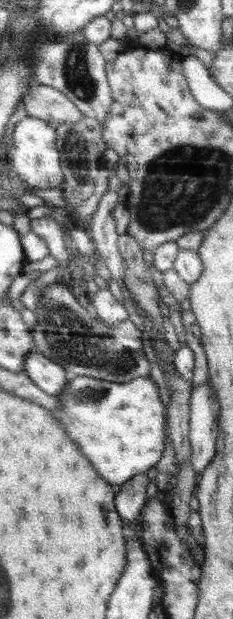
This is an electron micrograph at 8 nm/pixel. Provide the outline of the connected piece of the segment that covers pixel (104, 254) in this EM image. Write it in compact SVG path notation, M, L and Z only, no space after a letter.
M106 189L89 223L89 234L95 243L96 253L101 257L107 269L109 269L111 277L119 281L124 299L129 300L134 305L135 311L144 319L144 313L137 307L122 278L124 270L123 260L121 260L119 248L117 248L118 234L115 232L115 219L111 214L120 194Z

